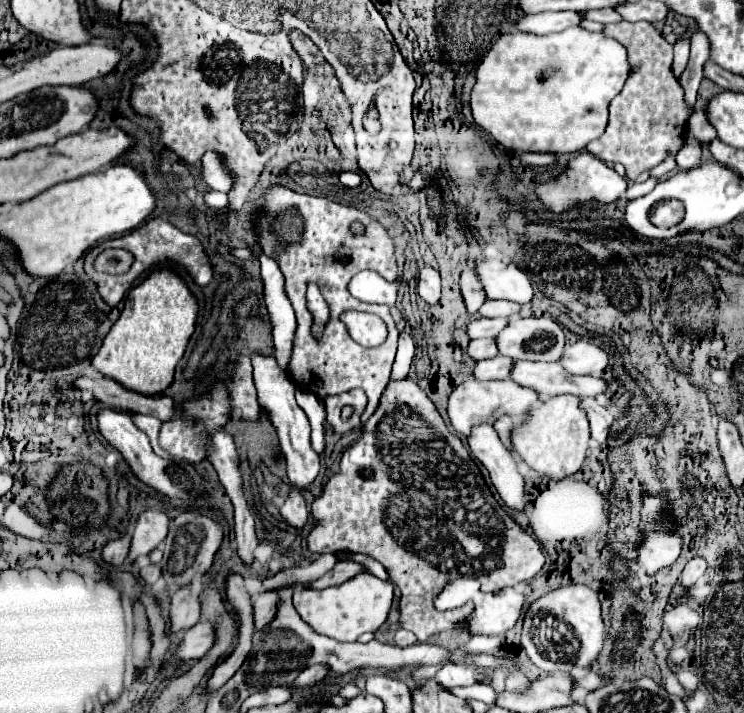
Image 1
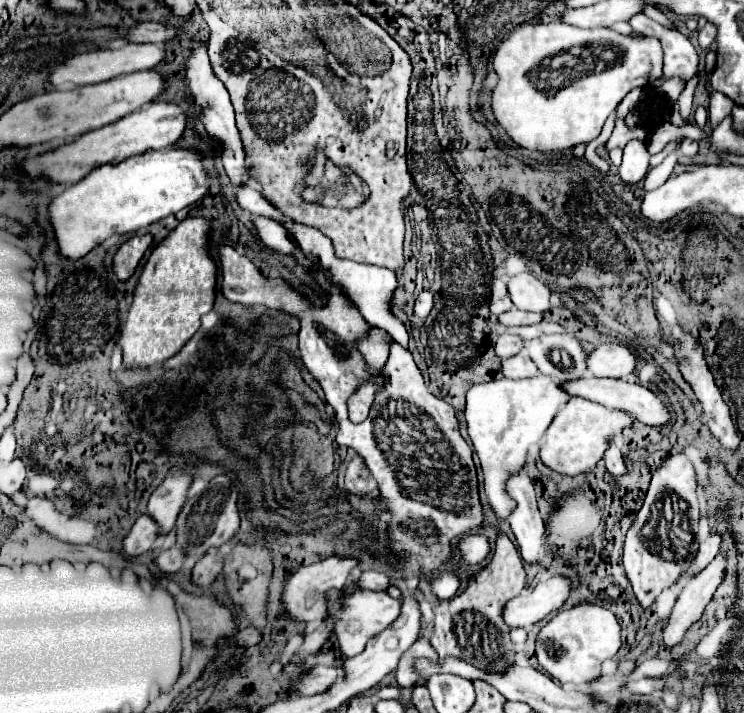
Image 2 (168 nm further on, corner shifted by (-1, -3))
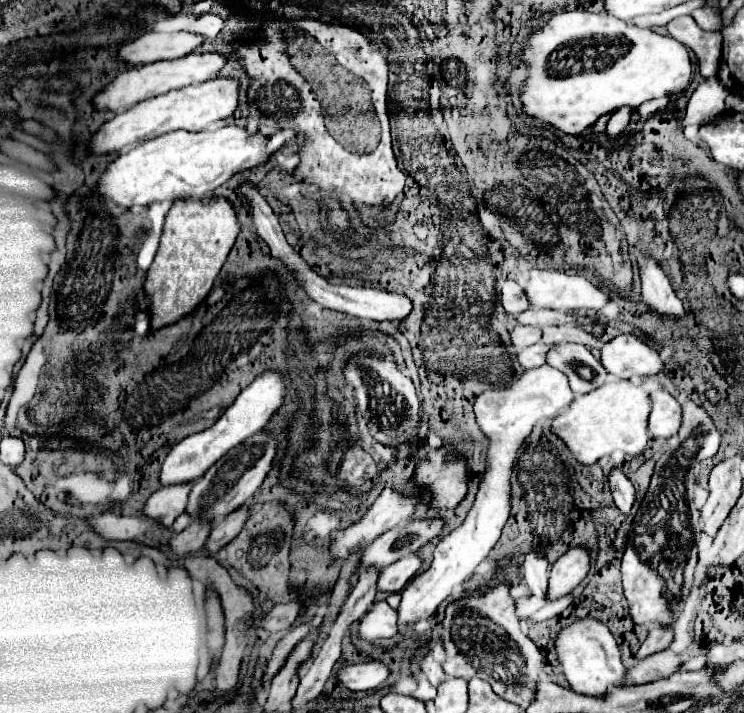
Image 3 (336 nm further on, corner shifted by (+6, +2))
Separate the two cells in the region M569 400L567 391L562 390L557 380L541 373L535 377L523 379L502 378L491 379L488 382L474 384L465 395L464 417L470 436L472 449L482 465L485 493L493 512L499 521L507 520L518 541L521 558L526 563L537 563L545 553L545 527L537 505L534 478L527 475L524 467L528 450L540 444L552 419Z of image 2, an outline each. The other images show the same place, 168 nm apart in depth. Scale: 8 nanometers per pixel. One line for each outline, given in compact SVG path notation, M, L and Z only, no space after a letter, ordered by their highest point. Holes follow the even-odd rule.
M541 373L523 379L502 378L474 384L465 395L464 417L472 449L482 465L485 493L499 521L504 521L515 509L505 485L508 477L524 469L528 450L540 444L552 419L569 400L557 380Z
M521 469L519 473L515 473L508 477L505 491L510 495L511 500L515 503L515 509L508 515L506 519L510 523L512 532L518 541L518 546L521 553L521 558L526 563L537 563L541 561L541 557L545 553L545 527L542 516L537 505L534 478L527 475L526 470Z

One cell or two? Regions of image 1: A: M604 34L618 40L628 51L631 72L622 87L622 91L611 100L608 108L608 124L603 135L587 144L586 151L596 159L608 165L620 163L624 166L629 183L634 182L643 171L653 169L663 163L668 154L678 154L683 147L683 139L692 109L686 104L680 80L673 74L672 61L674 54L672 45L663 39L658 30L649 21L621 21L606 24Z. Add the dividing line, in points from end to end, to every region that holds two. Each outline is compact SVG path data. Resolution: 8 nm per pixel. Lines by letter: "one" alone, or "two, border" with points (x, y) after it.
A: one

